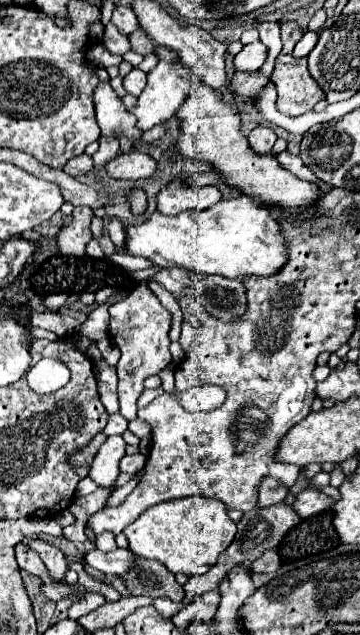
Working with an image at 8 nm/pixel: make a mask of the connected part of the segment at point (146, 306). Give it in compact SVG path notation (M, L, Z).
M141 282L125 300L121 300L119 304L113 304L109 308L109 314L111 314L109 334L121 350L121 360L117 364L121 414L127 420L135 420L137 418L137 400L139 400L141 392L145 390L143 380L147 376L157 374L161 368L165 368L171 362L171 352L169 352L171 312L159 302L155 292L149 288L149 282Z

